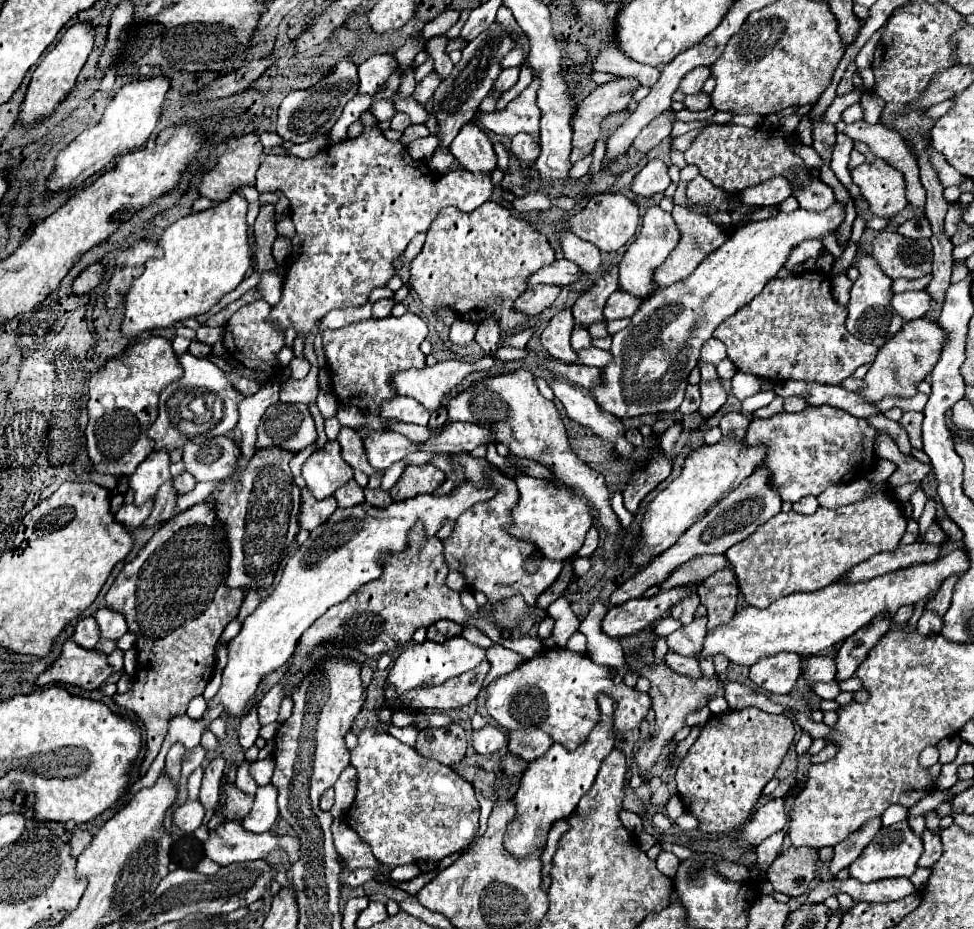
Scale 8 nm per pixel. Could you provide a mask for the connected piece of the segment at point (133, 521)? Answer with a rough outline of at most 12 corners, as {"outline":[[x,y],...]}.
{"outline":[[153,501],[145,505],[123,505],[117,521],[135,529],[153,509]]}

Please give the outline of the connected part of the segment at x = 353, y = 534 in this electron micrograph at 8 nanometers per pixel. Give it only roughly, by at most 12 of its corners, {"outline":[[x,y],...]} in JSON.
{"outline":[[493,495],[443,497],[337,509],[289,557],[277,587],[229,641],[217,695],[241,717],[303,631],[381,575],[423,521]]}

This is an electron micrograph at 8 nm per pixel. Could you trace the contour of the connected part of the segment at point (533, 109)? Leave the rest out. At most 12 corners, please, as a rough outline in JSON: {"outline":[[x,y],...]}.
{"outline":[[537,77],[503,111],[481,113],[481,129],[539,137]]}

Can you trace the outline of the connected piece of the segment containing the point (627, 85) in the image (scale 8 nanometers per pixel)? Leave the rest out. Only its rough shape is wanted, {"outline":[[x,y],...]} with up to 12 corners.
{"outline":[[635,77],[599,85],[573,117],[571,161],[591,155],[599,123],[627,109]]}

